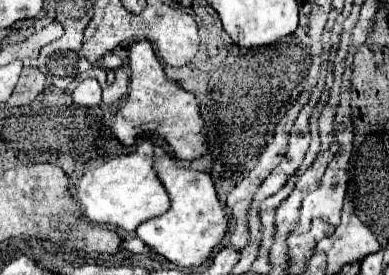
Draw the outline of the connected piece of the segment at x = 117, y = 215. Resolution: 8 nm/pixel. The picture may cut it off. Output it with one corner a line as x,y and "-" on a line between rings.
150,139
142,141
134,153
114,157
102,167
96,167
76,181
76,201
84,213
94,223
120,227
124,231
136,231
136,227
148,219
154,219
170,209
170,197
156,177
154,171
154,143

